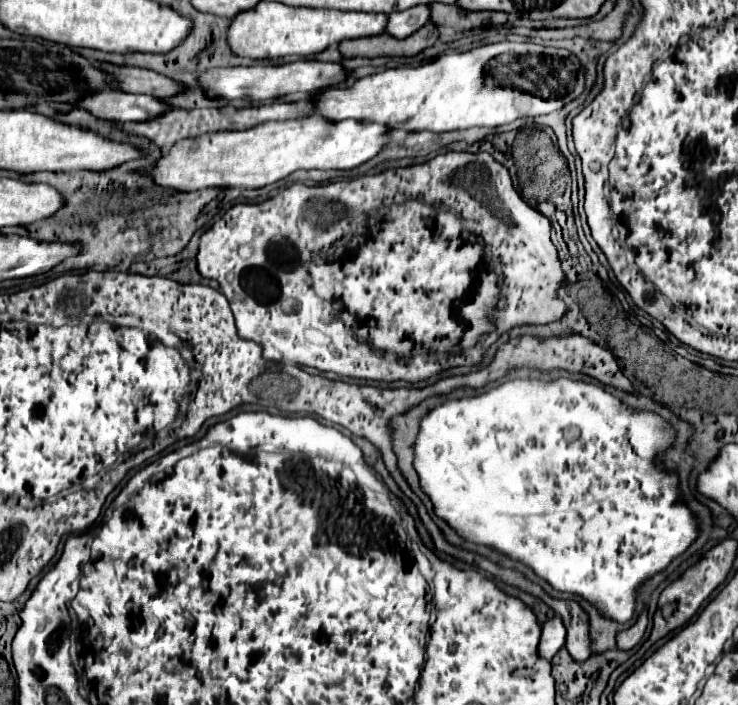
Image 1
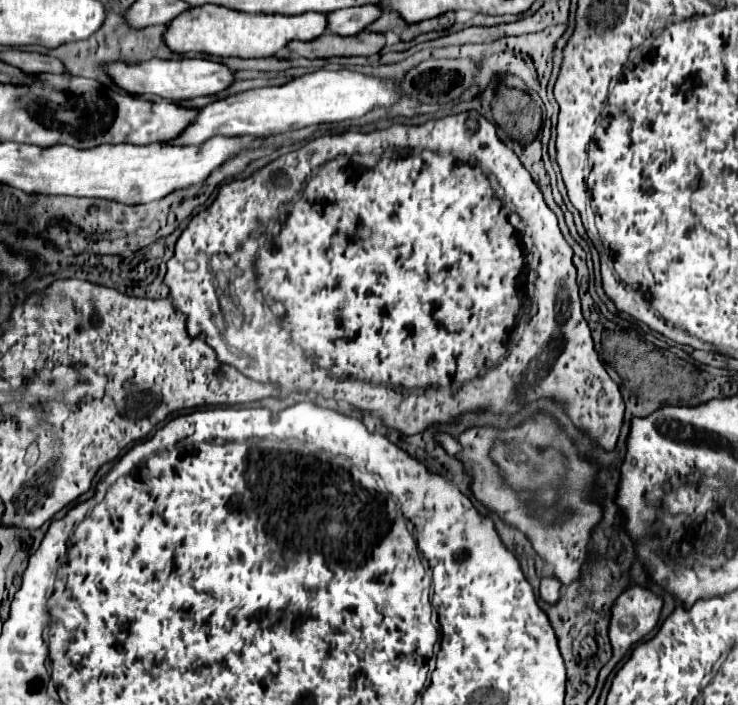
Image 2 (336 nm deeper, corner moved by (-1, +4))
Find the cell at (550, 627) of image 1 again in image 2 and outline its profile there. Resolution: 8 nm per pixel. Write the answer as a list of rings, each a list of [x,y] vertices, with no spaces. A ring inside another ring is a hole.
[[[543,577],[541,587],[539,587],[539,595],[543,601],[553,605],[559,599],[559,589],[561,589],[561,581],[557,577]]]

